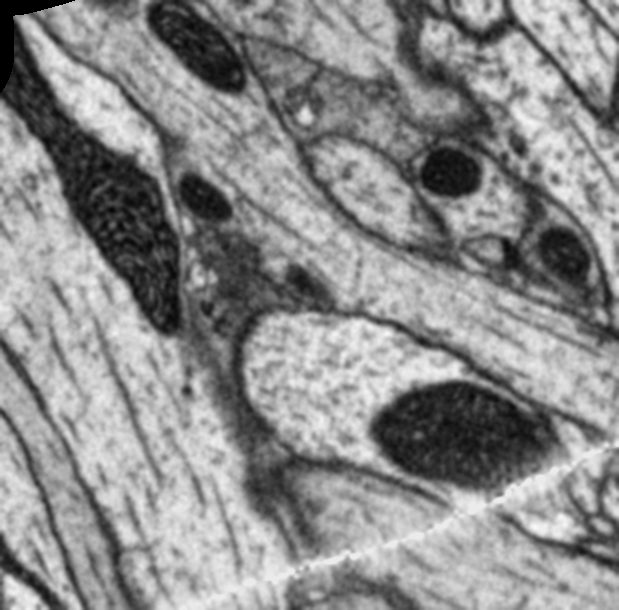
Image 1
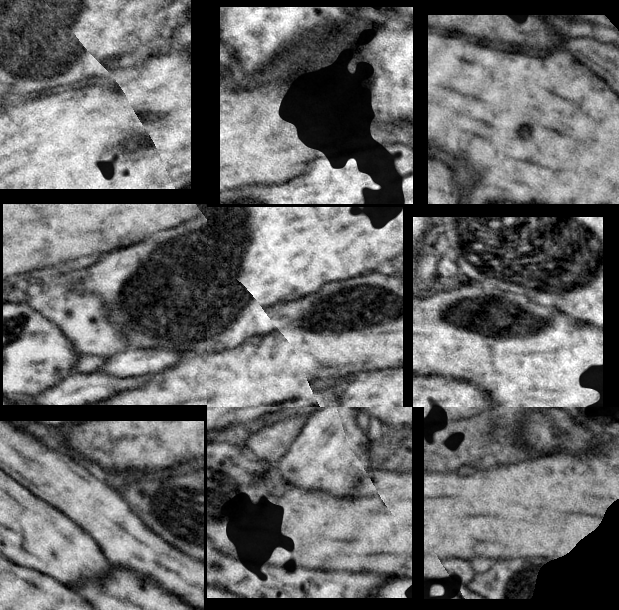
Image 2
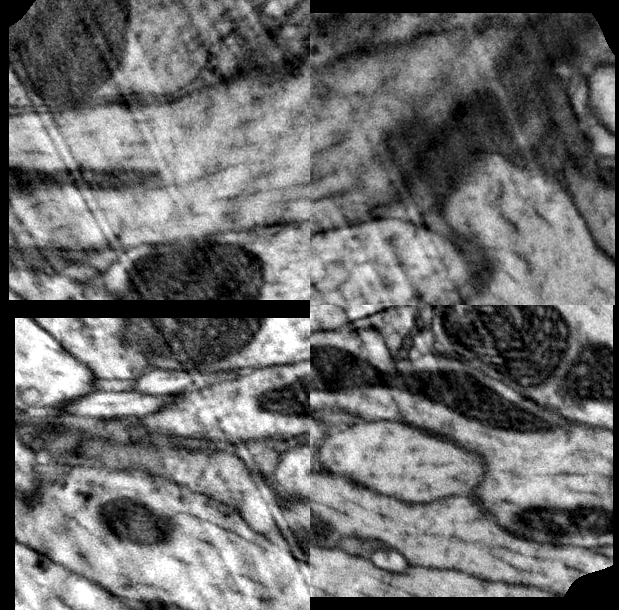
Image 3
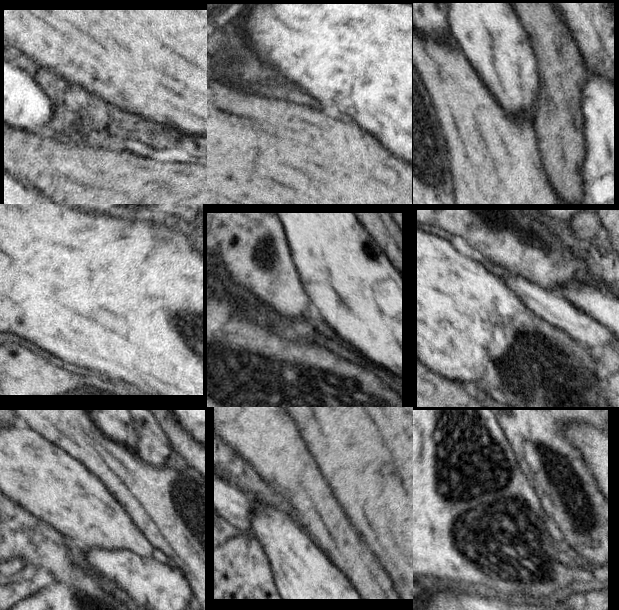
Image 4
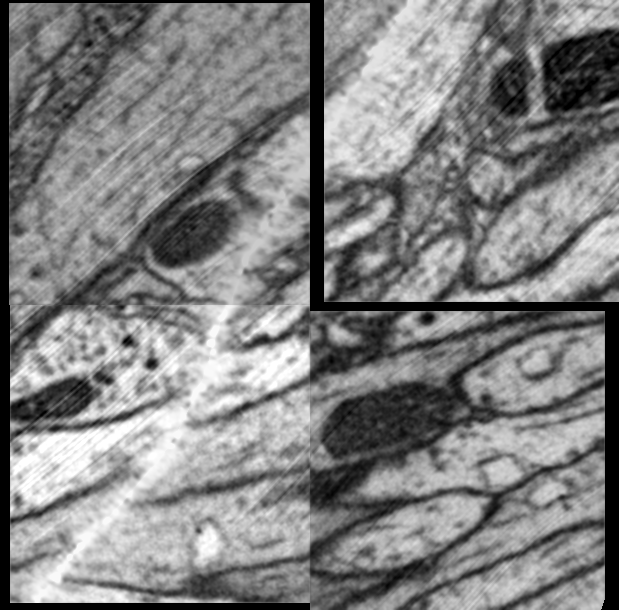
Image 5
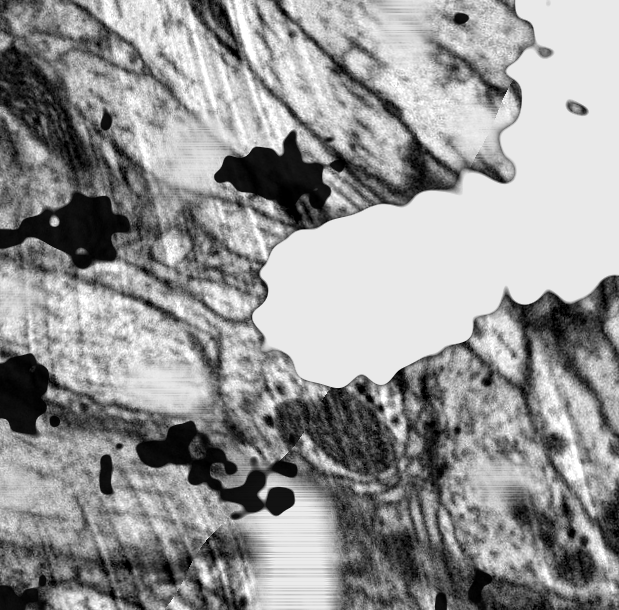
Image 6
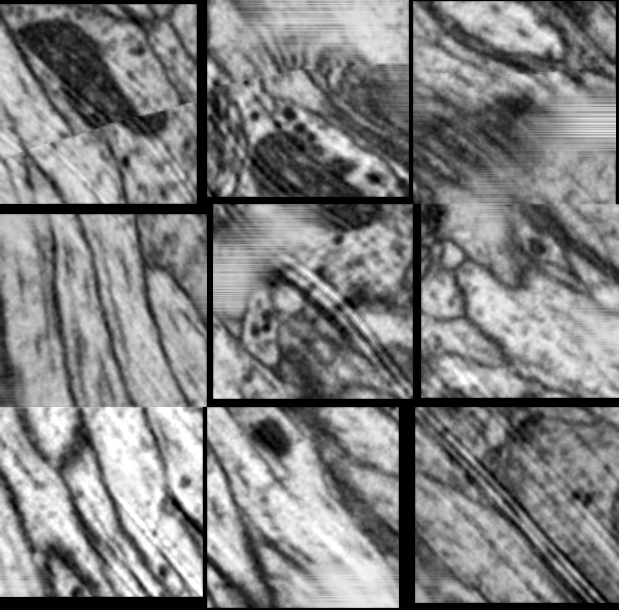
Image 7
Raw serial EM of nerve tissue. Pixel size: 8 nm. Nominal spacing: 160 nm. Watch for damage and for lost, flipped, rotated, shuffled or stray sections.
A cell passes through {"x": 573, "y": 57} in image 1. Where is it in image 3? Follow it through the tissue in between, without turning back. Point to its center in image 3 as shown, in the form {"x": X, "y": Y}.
{"x": 41, "y": 599}

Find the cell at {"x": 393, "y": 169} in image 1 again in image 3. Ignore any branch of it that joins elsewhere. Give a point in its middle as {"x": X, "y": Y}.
{"x": 389, "y": 459}

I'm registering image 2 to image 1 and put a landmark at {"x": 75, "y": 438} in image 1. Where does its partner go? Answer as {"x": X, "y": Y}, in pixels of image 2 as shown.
{"x": 463, "y": 43}

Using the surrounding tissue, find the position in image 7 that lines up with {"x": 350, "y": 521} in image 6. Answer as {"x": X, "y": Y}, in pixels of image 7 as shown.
{"x": 315, "y": 88}

